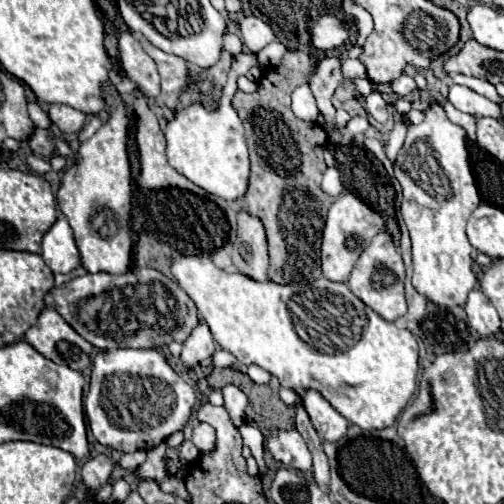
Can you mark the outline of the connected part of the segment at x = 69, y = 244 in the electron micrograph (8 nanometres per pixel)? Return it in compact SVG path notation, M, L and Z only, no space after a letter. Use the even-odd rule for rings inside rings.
M62 213L42 239L42 257L54 273L66 275L80 267L80 251L74 243L72 229Z

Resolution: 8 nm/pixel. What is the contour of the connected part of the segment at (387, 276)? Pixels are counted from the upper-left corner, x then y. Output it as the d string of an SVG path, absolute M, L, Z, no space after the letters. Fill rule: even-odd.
M384 231L378 233L372 243L368 245L368 249L362 253L362 257L358 259L356 267L352 269L350 275L350 291L362 301L366 303L372 311L376 311L382 319L386 321L396 321L398 317L402 317L406 313L406 299L404 299L404 263L400 257L398 247L394 245L392 237Z

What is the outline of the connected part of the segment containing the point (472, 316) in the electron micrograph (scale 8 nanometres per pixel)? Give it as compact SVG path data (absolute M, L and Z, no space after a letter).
M478 289L470 291L466 305L464 305L464 311L468 315L468 325L472 329L476 329L482 337L496 335L502 329L502 321L498 317L494 305Z

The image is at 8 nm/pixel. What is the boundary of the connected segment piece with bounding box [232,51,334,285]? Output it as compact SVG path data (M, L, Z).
M288 51L284 61L278 67L270 67L260 77L260 89L252 95L236 91L232 99L232 107L236 109L242 125L244 135L250 151L250 185L246 193L246 205L248 213L258 217L266 229L268 237L268 251L270 251L270 279L280 285L288 283L312 283L318 277L322 277L320 269L320 243L322 243L322 229L324 229L324 217L334 203L334 197L326 195L320 189L322 173L326 171L324 163L324 147L328 143L326 131L318 123L306 123L302 119L296 119L290 111L290 93L302 85L308 83L308 73L312 69L312 63L308 55L302 51Z

